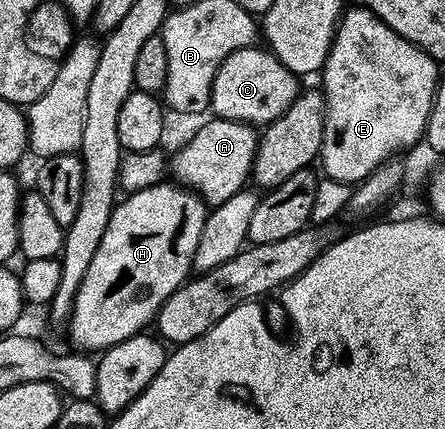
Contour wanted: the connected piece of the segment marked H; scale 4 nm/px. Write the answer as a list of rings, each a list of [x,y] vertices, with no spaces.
[[[174,183],[153,185],[139,193],[129,194],[126,202],[115,204],[104,228],[96,253],[84,273],[83,281],[75,293],[70,308],[71,346],[82,351],[105,351],[147,328],[146,324],[157,318],[160,307],[191,276],[196,243],[200,243],[200,231],[204,231],[208,206],[197,192]]]

